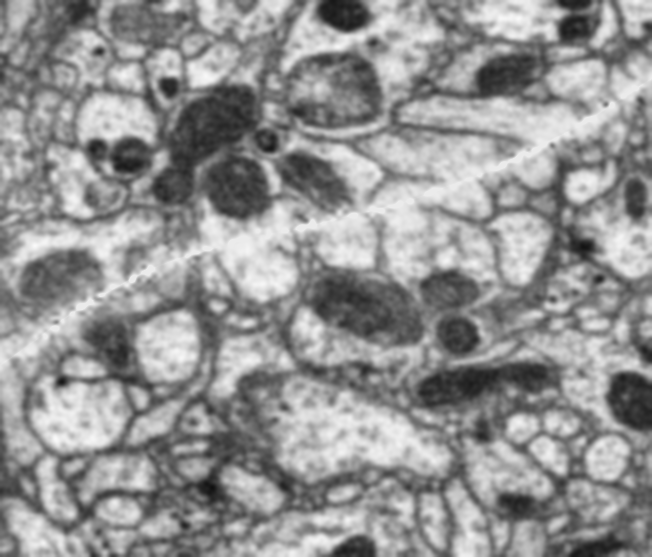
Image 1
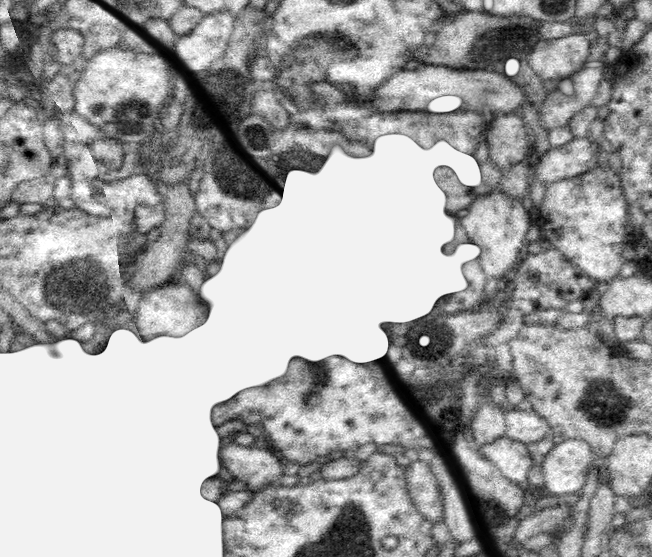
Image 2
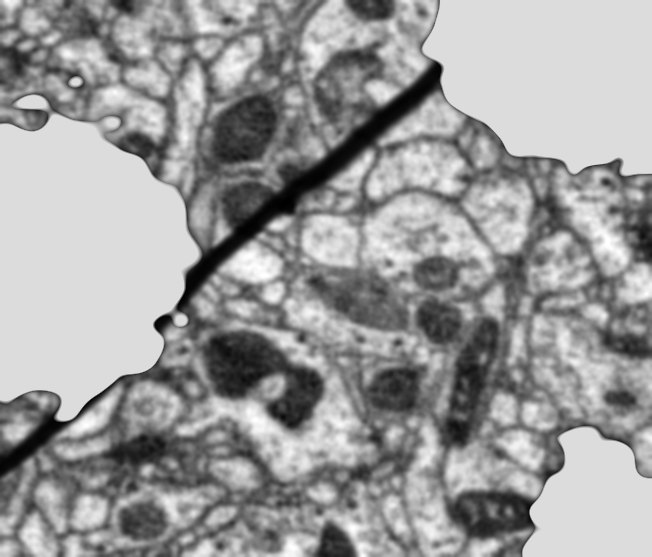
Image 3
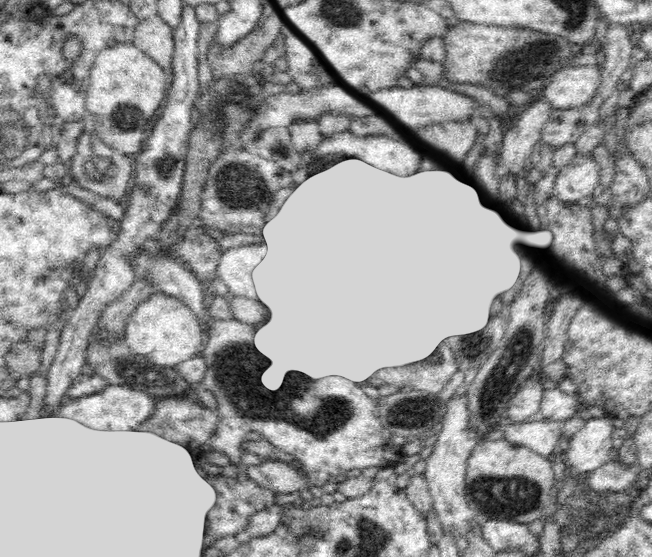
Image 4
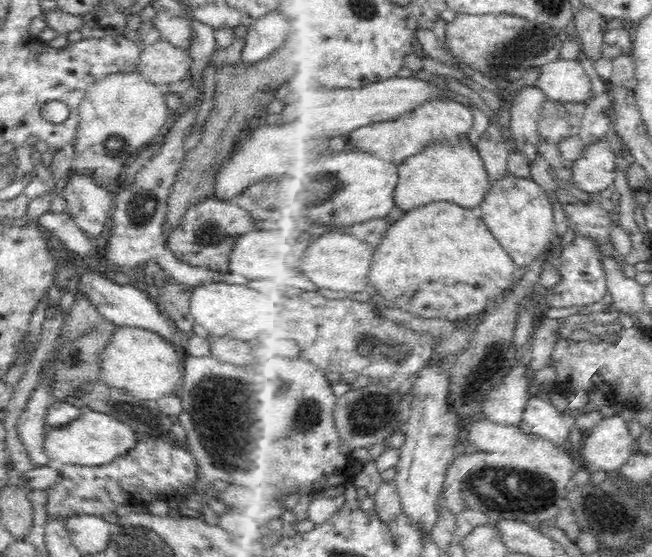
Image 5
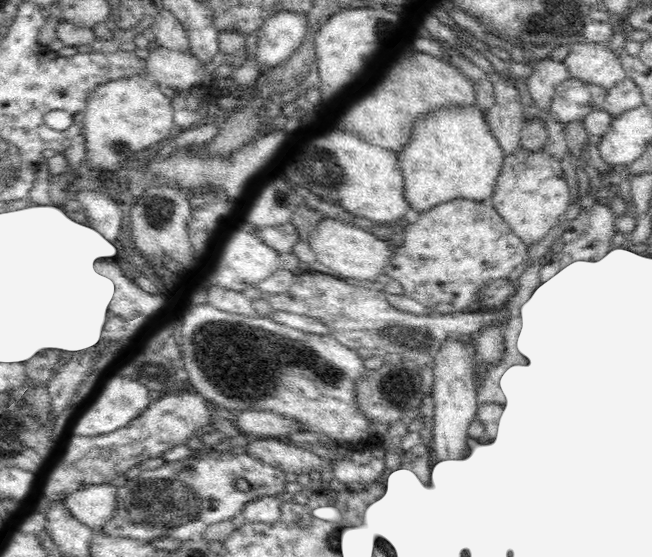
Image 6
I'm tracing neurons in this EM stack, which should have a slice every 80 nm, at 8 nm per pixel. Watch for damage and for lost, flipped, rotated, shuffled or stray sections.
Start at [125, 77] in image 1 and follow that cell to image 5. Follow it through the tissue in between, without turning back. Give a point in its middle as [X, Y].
[163, 63]

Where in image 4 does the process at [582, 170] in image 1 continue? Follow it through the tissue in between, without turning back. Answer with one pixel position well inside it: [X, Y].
[581, 178]

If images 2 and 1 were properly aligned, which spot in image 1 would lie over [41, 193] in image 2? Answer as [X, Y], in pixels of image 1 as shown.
[32, 204]

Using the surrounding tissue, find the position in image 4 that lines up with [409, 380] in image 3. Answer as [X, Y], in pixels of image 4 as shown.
[437, 402]

